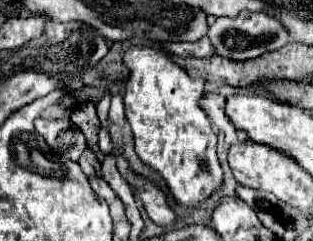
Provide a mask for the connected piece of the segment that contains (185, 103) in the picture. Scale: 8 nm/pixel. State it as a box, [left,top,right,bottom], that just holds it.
[122,45,222,207]

